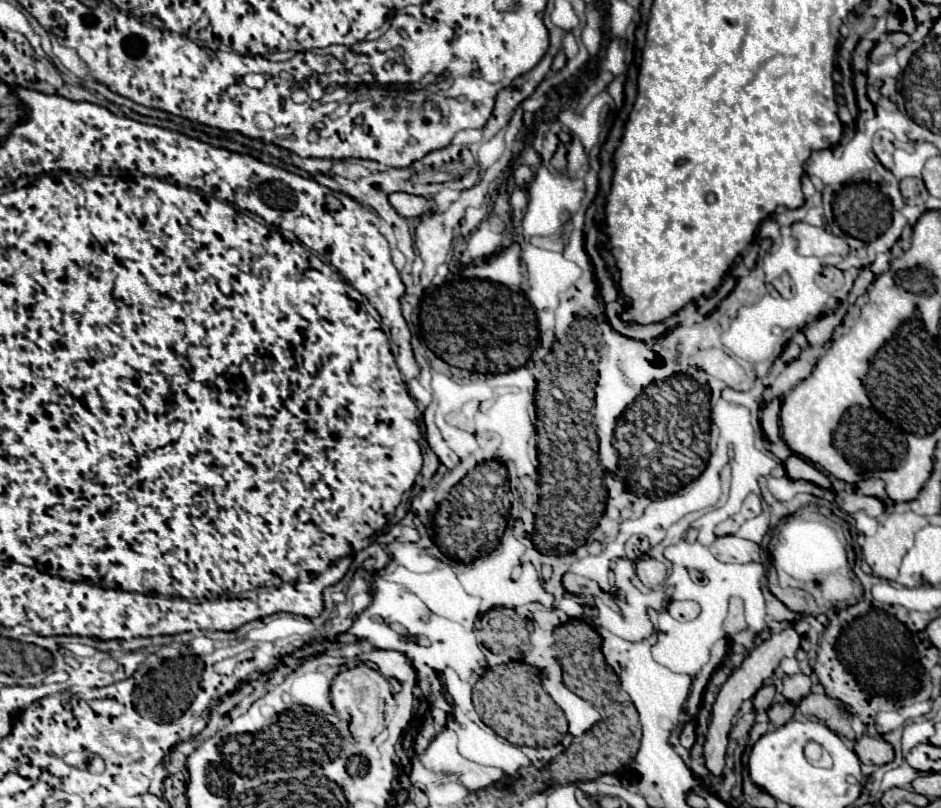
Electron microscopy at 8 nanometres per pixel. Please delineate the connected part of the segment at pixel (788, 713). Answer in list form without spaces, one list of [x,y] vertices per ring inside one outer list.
[[[785,699],[783,703],[777,703],[777,705],[773,705],[769,709],[769,721],[775,727],[779,727],[779,725],[785,725],[787,721],[791,721],[793,713],[795,713],[795,703],[791,703],[791,701]]]

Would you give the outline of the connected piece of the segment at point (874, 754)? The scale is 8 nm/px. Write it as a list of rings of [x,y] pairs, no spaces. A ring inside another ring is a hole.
[[[863,735],[855,741],[855,747],[853,751],[857,753],[857,757],[863,761],[863,763],[875,763],[875,765],[883,765],[883,763],[889,763],[893,761],[893,747],[881,739],[881,737],[869,737],[869,735]]]

